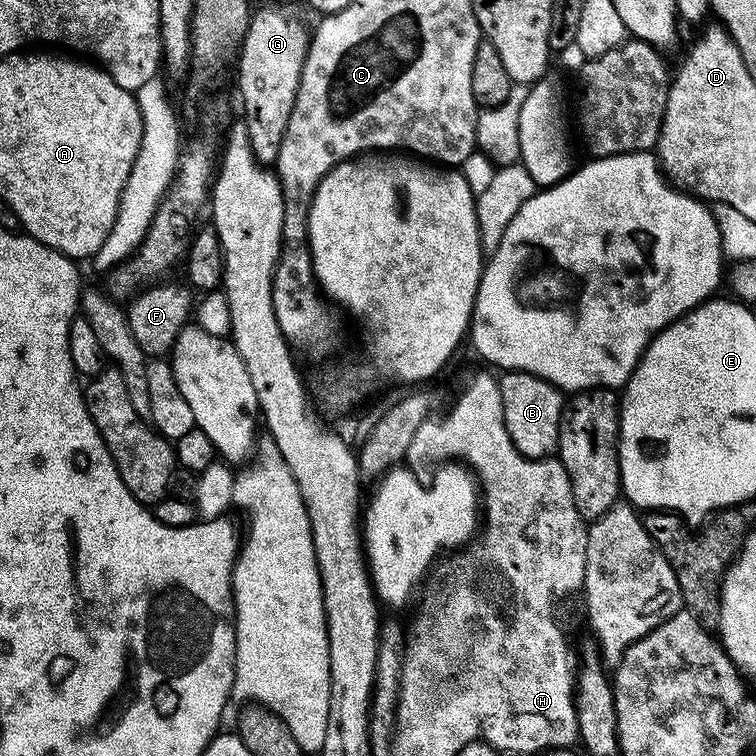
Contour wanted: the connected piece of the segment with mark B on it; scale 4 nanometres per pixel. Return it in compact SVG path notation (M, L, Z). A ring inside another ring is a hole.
M505 371L499 382L502 414L506 418L510 442L514 442L517 450L531 460L551 457L560 446L560 419L566 403L565 393L529 372Z

